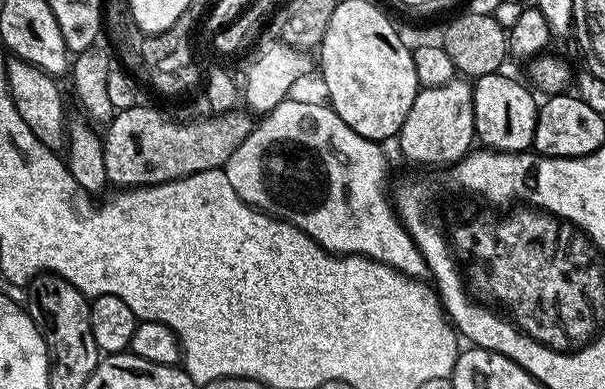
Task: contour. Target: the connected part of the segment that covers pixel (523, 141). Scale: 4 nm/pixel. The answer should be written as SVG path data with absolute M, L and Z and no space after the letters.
M499 71L478 77L472 84L472 114L475 139L485 149L497 152L526 152L533 147L538 100L522 85Z

